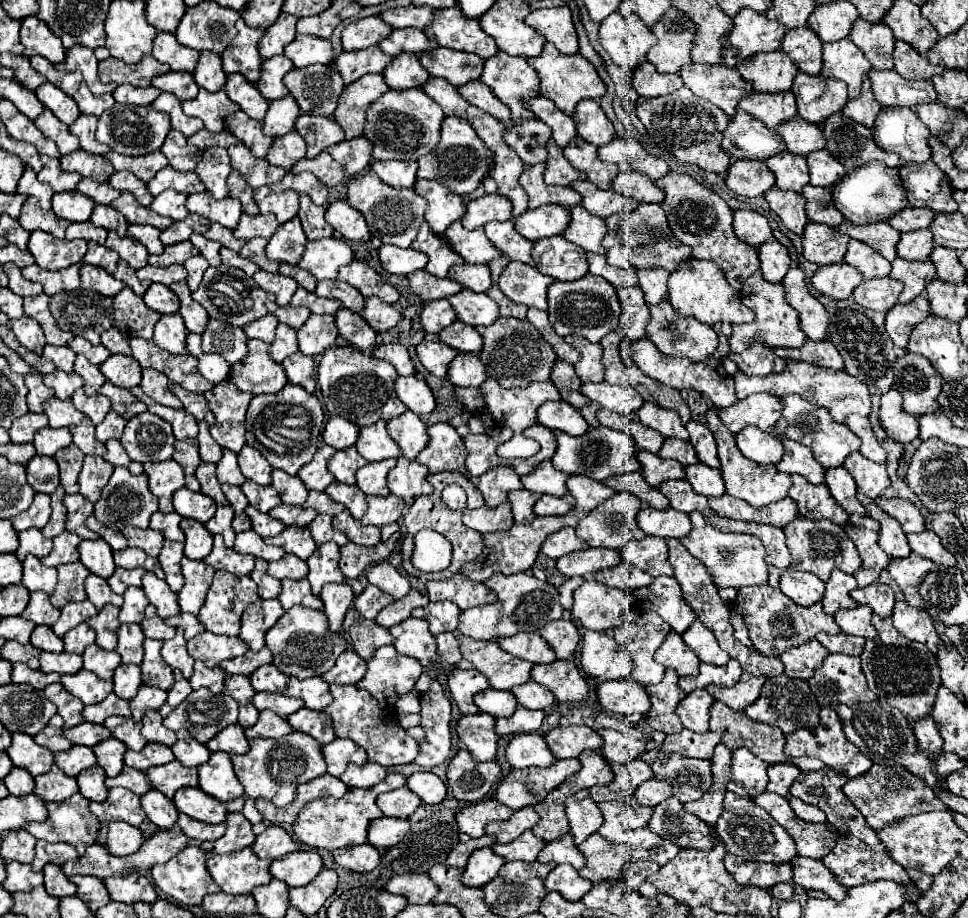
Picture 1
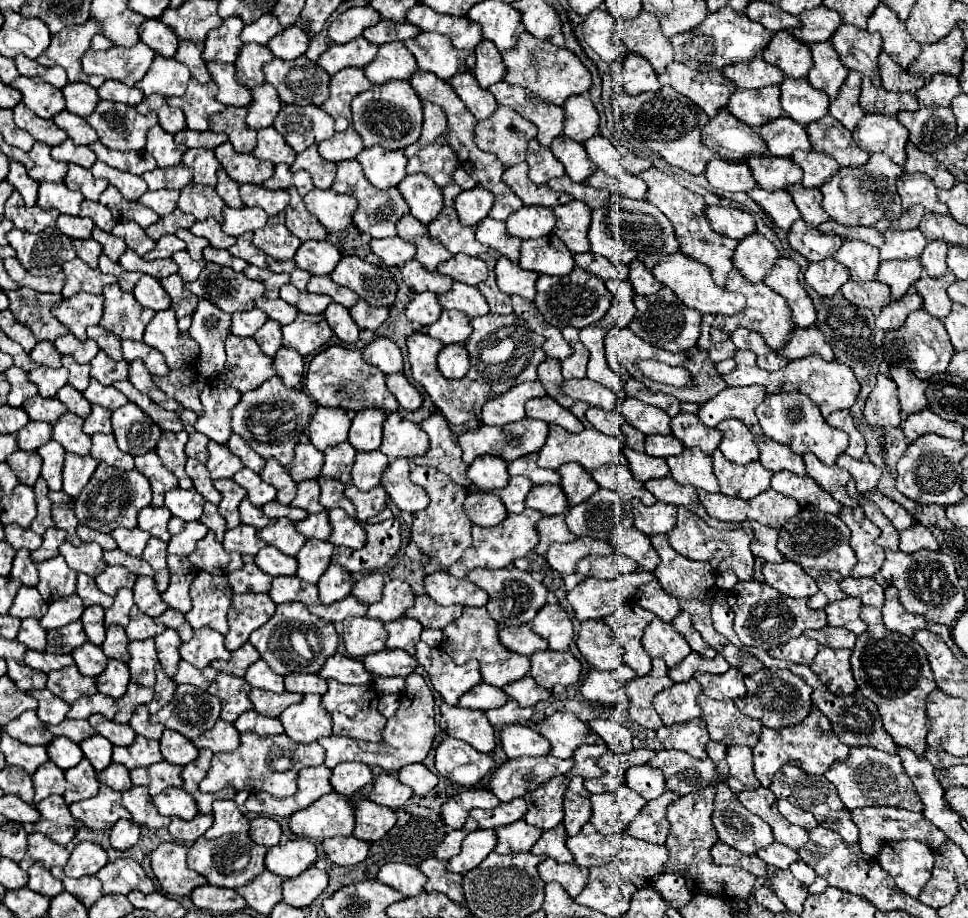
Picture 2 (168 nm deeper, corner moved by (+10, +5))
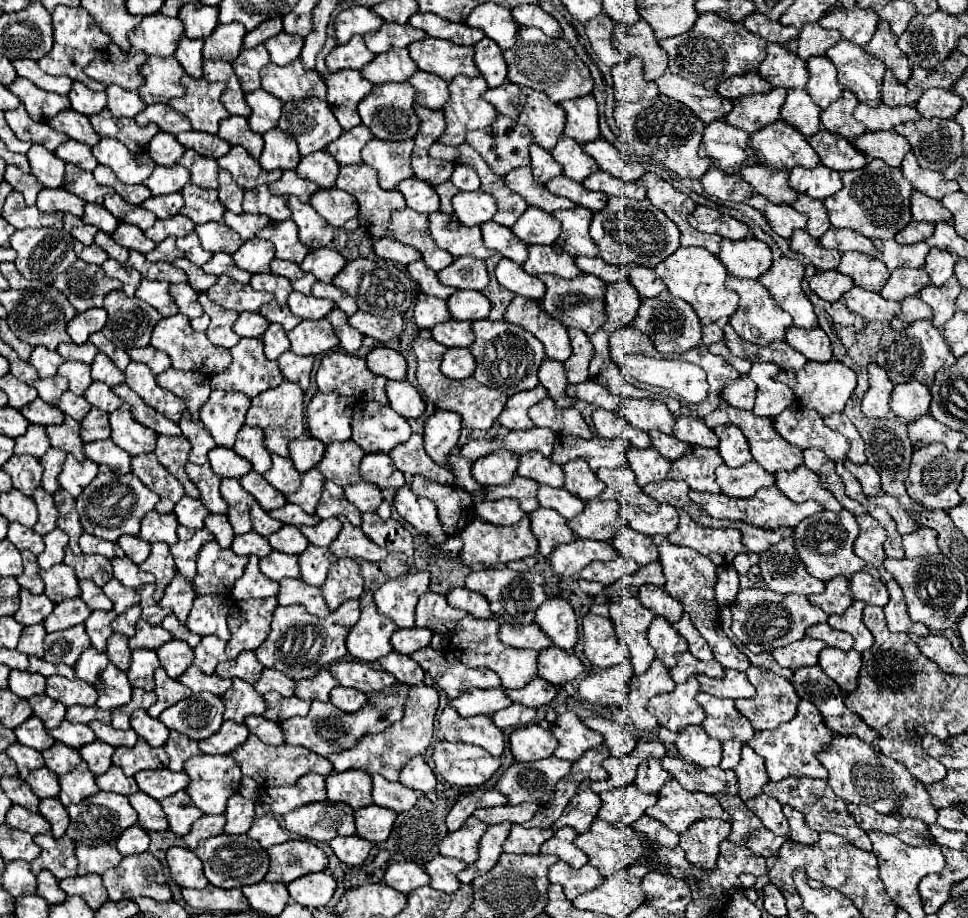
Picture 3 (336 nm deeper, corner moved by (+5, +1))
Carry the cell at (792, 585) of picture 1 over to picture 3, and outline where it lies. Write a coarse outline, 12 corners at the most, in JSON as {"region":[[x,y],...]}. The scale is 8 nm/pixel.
{"region":[[792,529],[778,549],[760,555],[766,587],[814,595],[824,583],[794,553]]}

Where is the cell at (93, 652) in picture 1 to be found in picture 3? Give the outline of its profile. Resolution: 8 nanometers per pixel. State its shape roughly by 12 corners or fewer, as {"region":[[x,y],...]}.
{"region":[[94,647],[82,653],[76,677],[94,685],[108,665]]}

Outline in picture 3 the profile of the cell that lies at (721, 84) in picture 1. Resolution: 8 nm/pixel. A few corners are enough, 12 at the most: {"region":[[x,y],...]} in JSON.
{"region":[[674,73],[656,79],[660,93],[688,105],[704,125],[726,117],[732,101]]}

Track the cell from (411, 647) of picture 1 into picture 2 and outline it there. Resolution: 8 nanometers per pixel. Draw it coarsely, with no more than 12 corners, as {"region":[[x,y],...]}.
{"region":[[401,617],[385,623],[387,649],[415,653],[423,629],[419,621]]}

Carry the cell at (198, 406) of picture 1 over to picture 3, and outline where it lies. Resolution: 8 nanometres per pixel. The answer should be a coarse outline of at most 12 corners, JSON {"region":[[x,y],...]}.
{"region":[[168,369],[156,377],[194,419],[212,391],[208,375]]}

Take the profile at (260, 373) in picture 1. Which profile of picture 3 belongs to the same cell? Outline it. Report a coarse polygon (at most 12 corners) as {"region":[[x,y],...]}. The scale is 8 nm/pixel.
{"region":[[240,339],[212,389],[254,397],[284,381],[260,339]]}

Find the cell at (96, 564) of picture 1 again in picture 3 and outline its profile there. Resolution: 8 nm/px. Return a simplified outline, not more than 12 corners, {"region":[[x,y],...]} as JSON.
{"region":[[66,547],[64,563],[78,579],[104,587],[112,579],[108,557],[74,555]]}

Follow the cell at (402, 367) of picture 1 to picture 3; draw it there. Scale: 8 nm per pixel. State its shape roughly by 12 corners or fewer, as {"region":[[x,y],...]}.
{"region":[[388,347],[372,349],[366,363],[374,375],[406,379],[406,359]]}

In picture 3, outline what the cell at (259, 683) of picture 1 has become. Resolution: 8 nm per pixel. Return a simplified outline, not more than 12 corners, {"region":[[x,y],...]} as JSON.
{"region":[[276,669],[262,671],[254,689],[292,697],[296,683]]}

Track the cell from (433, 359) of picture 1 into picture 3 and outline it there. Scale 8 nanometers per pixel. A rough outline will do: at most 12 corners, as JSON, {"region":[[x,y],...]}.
{"region":[[414,339],[418,385],[468,429],[490,429],[506,405],[498,389],[440,373],[446,351]]}

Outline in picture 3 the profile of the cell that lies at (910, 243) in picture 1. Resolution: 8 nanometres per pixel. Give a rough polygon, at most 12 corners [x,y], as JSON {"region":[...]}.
{"region":[[874,241],[890,271],[922,267],[930,251],[926,241],[900,245]]}

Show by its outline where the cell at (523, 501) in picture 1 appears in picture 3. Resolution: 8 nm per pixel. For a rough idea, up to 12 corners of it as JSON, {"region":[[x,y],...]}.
{"region":[[516,475],[506,487],[486,487],[482,497],[516,499],[524,513],[536,511],[538,483]]}

